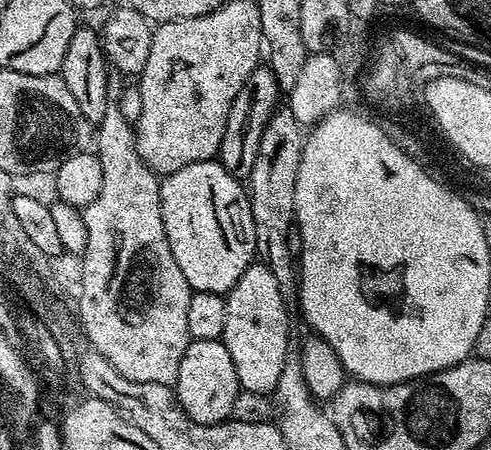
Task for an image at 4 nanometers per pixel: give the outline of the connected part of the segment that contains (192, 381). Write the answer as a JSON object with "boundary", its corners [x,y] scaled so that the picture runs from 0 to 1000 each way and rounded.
{"boundary":[[[393,756],[367,800],[358,882],[371,911],[399,942],[438,947],[468,929],[473,898],[487,871],[481,809],[464,791],[464,773],[448,756]]]}

